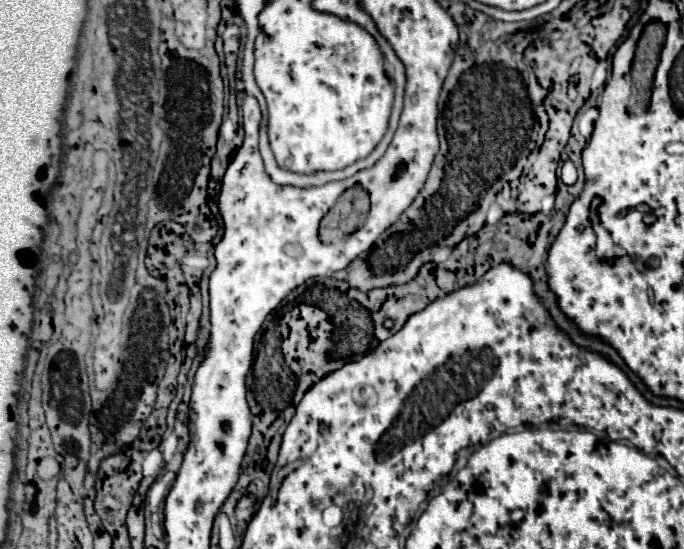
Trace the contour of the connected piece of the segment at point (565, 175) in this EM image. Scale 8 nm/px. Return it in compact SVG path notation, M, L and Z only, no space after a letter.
M565 160L565 162L563 162L561 180L563 180L565 184L575 184L575 180L577 180L577 168L575 168L575 164L573 164L571 160Z

